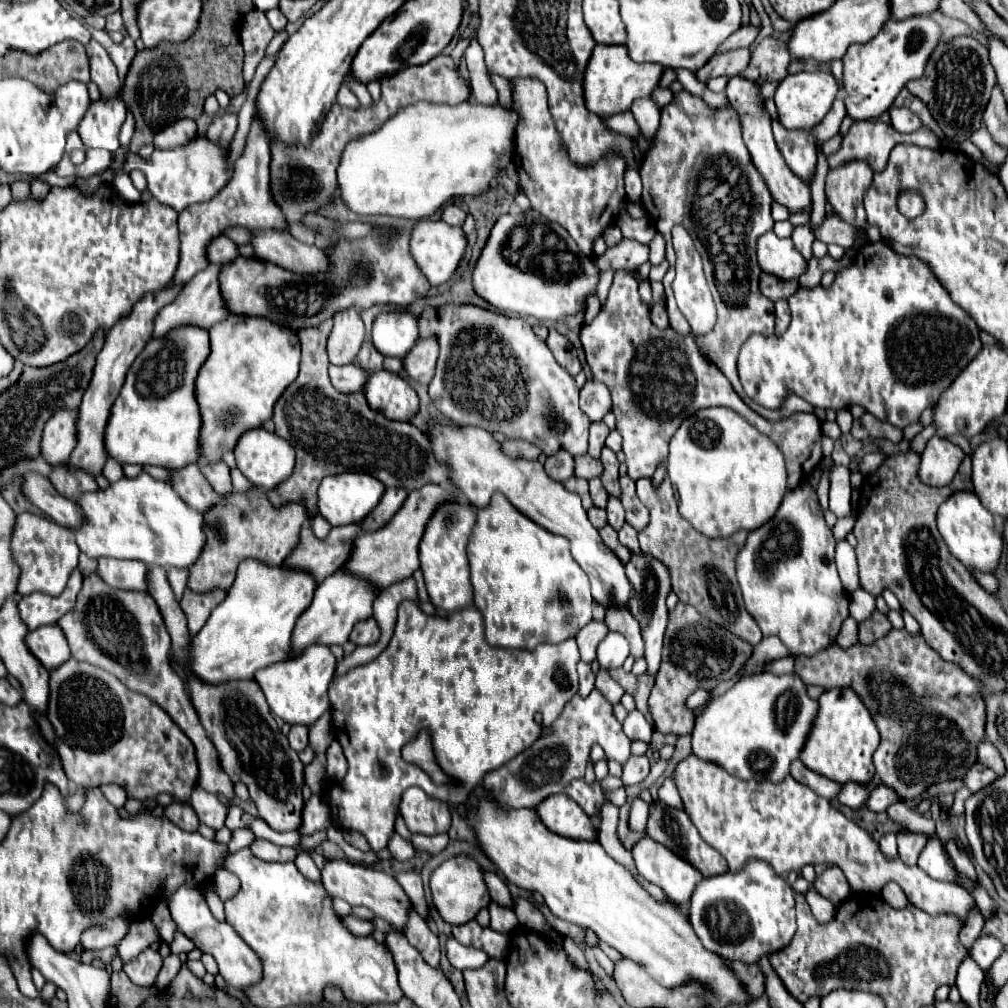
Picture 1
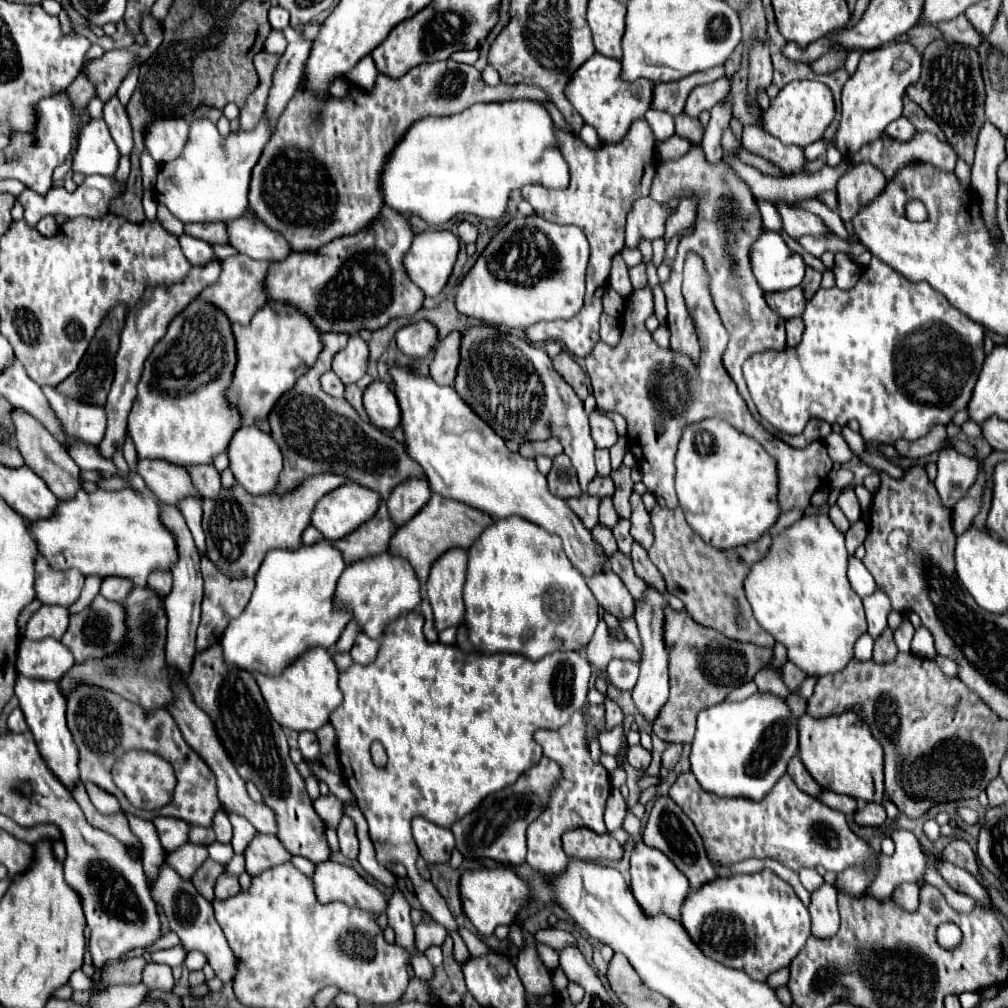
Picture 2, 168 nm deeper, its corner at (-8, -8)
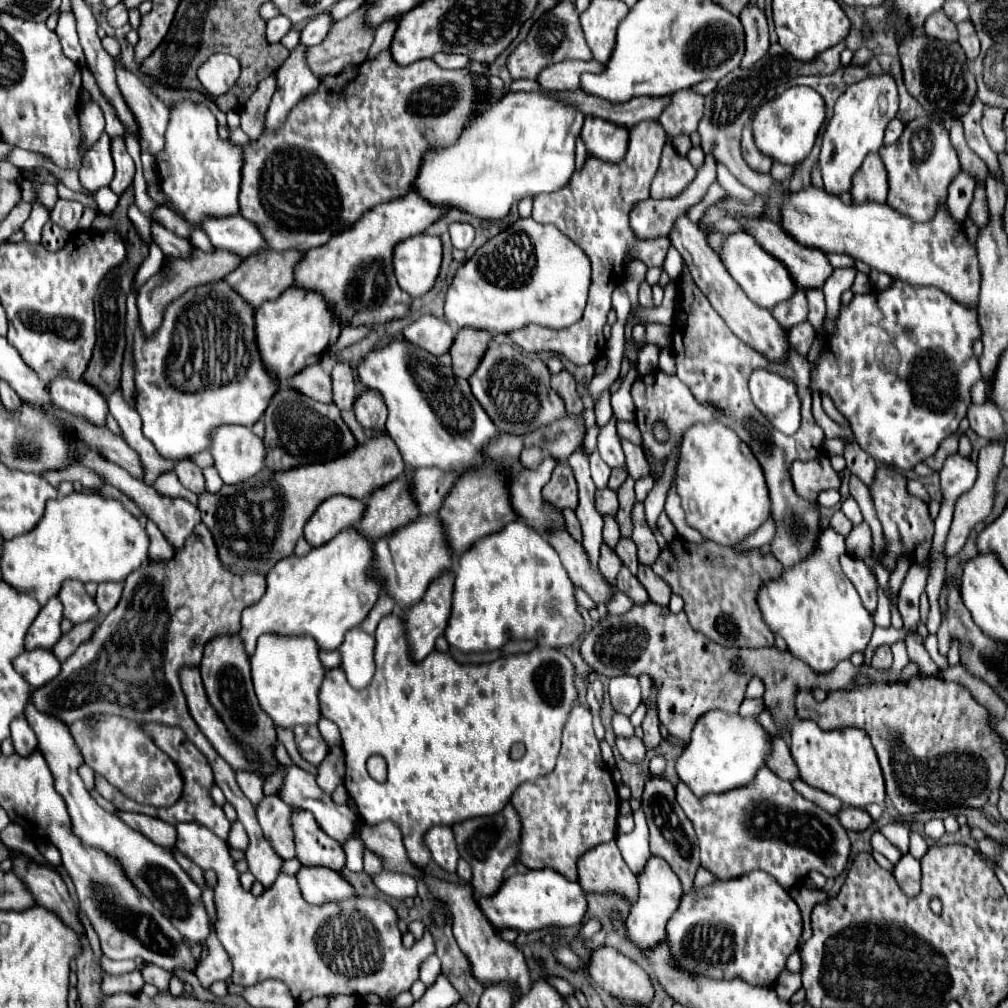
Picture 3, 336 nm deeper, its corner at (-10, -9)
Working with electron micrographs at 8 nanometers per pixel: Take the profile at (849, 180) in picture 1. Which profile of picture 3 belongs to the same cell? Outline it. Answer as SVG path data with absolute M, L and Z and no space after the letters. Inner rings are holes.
M869 153L865 157L861 169L857 171L857 177L853 177L853 189L851 189L853 203L885 203L887 199L887 171L879 157L879 153Z

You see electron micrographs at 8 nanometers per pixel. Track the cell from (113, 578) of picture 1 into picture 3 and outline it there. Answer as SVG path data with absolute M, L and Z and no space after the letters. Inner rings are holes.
M101 583L95 595L95 603L99 605L101 613L107 615L109 611L115 609L119 597L121 597L121 583Z

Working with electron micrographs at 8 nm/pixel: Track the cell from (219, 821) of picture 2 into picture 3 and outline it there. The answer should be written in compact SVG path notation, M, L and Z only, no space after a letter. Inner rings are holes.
M235 821L233 825L231 825L231 833L229 833L229 841L227 841L231 847L235 847L235 849L247 849L247 845L249 845L249 837L247 837L247 833L245 833L245 829L243 829L243 825L239 823L239 821Z

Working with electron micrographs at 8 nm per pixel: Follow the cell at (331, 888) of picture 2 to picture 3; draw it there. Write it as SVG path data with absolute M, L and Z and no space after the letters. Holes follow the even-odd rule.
M301 867L295 875L297 879L297 885L299 885L299 891L303 895L303 899L311 905L323 905L323 903L329 903L329 901L343 901L345 897L353 897L355 891L353 887L333 869L327 869L327 867Z

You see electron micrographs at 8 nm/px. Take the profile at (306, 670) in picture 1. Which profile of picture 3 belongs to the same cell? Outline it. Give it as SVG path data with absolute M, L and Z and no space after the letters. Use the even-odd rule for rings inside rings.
M261 635L251 655L251 677L261 709L275 725L317 725L319 701L317 693L323 683L325 669L319 661L319 647L309 635Z

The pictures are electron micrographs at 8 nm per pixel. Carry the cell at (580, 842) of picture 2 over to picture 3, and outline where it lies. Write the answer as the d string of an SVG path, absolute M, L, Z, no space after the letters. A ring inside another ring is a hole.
M615 841L591 849L579 865L579 883L587 893L615 893L635 903L637 899L637 877L625 865Z

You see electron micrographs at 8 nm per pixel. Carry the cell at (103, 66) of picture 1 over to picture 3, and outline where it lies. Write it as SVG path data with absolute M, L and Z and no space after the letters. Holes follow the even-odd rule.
M113 139L111 141L111 153L113 153L113 161L115 161L115 177L111 181L111 189L115 195L123 195L125 189L131 187L133 183L133 175L135 175L135 165L131 155L127 153L125 141L123 139Z

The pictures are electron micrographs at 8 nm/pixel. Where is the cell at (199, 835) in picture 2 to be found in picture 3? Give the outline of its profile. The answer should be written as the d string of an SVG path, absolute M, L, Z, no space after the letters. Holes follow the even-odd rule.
M181 823L181 825L177 825L177 843L175 843L175 847L177 847L185 857L189 857L193 863L197 863L201 869L213 869L213 871L217 873L219 883L217 883L217 887L215 887L215 905L217 905L217 925L215 925L215 927L217 927L217 937L219 937L219 941L223 943L225 951L229 953L229 957L231 957L231 961L233 961L233 975L231 975L231 979L233 979L233 983L237 983L237 985L249 987L249 985L261 983L261 981L265 981L265 979L271 977L271 979L283 981L283 983L289 987L289 991L291 991L291 995L295 997L297 1003L305 1003L305 1001L309 1001L311 997L321 997L321 995L333 997L333 995L365 995L365 993L375 993L375 995L379 995L379 997L383 997L383 999L395 999L399 993L409 991L409 987L419 979L419 965L421 965L421 961L423 961L427 955L435 953L435 943L433 943L433 937L429 935L429 931L425 931L425 937L423 937L421 941L415 941L413 949L405 949L405 947L403 947L403 941L401 941L401 931L399 931L399 927L397 927L397 913L393 911L393 907L391 907L389 903L385 903L383 899L377 899L377 897L369 897L367 903L361 901L361 935L359 935L359 923L357 923L355 919L343 919L343 915L341 915L343 911L341 911L341 907L339 907L337 903L325 903L325 905L319 905L319 907L309 905L309 903L301 897L301 891L297 889L297 883L295 883L295 879L293 879L291 875L283 875L283 873L281 873L281 875L277 877L277 881L273 883L271 889L267 889L261 897L253 897L249 891L245 891L245 889L241 887L239 871L235 869L235 863L225 863L225 861L233 861L233 857L229 855L229 845L227 845L225 841L221 841L213 831L205 829L203 825L197 825L197 823Z

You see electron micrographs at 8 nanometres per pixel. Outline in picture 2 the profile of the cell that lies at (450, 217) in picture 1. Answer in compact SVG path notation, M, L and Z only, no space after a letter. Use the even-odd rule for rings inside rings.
M461 222L461 224L459 224L459 238L461 238L461 242L465 242L465 244L475 242L475 240L477 240L477 226L471 224L471 222Z

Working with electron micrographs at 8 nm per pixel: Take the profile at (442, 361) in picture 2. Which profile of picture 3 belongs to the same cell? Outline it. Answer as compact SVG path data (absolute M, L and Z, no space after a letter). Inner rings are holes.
M461 329L457 333L451 349L453 371L457 373L457 377L469 379L475 373L491 341L493 341L493 333L481 329Z

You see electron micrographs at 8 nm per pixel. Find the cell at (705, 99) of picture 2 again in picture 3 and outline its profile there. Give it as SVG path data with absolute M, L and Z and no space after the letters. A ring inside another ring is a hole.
M691 89L677 91L671 95L671 103L661 113L661 125L669 137L691 135L697 131L703 113L703 97Z

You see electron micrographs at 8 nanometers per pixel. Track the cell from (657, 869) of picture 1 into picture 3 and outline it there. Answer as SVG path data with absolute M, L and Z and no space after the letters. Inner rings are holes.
M651 857L647 861L645 871L639 875L639 897L633 903L625 923L627 941L637 945L643 951L657 947L665 937L665 925L669 917L679 907L681 895L683 895L683 889L681 889L681 883L677 881L677 875L669 869L669 865L665 865L665 861L661 861L661 857Z

